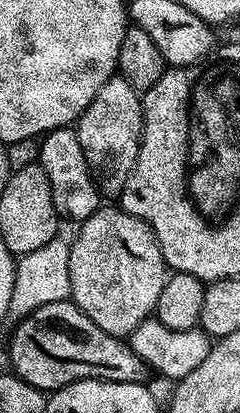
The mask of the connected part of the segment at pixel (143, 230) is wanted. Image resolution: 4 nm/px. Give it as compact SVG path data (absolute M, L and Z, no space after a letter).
M102 206L90 218L81 221L77 228L79 230L76 238L71 239L68 250L70 298L99 329L111 336L126 338L155 311L158 295L161 294L162 286L168 277L168 267L162 258L157 236L147 222L118 206Z

